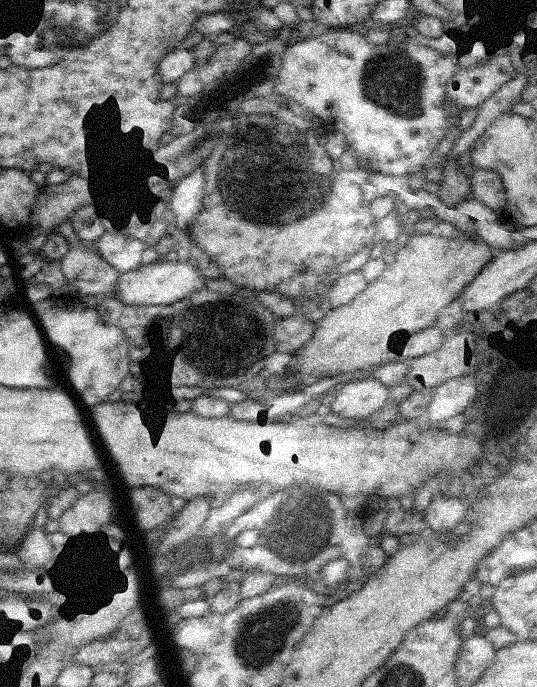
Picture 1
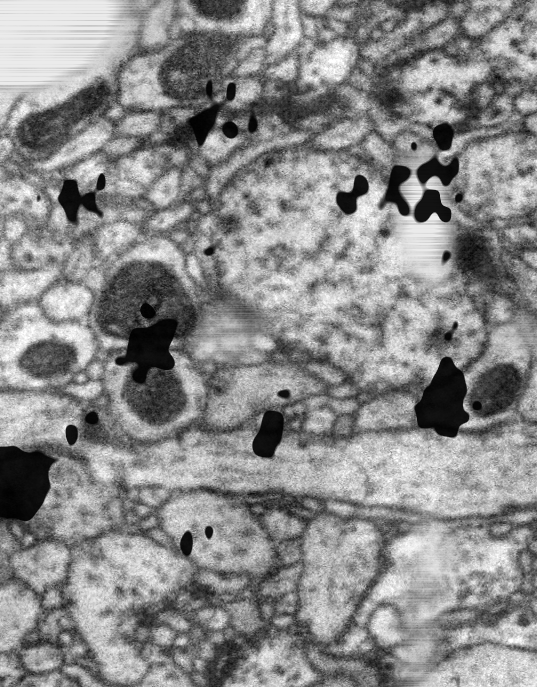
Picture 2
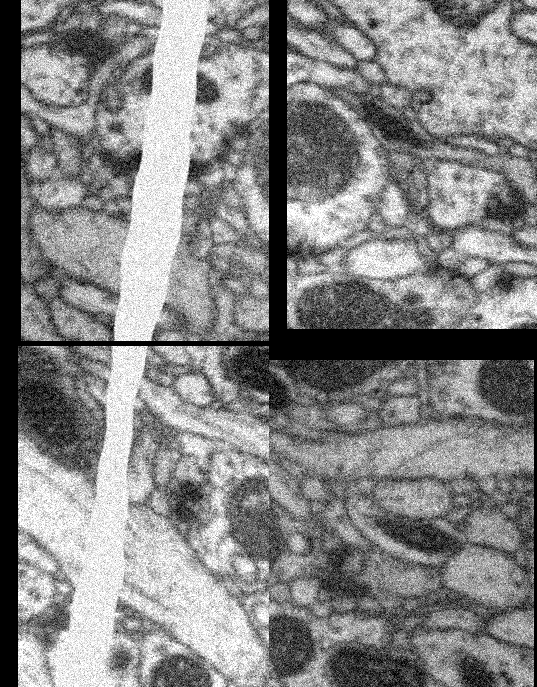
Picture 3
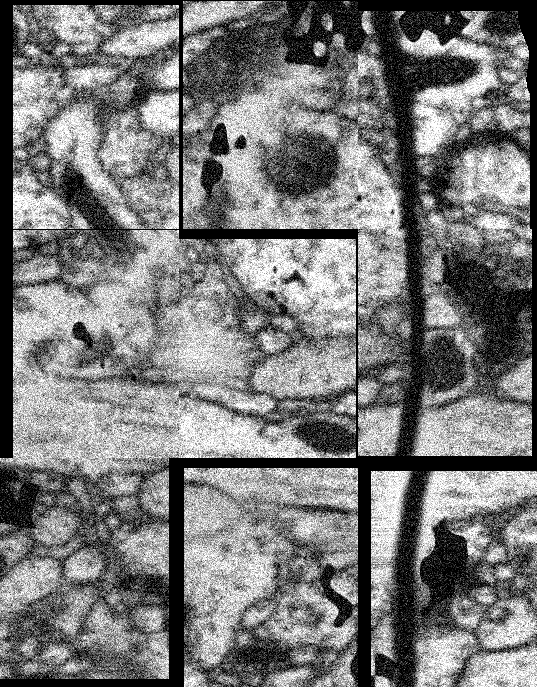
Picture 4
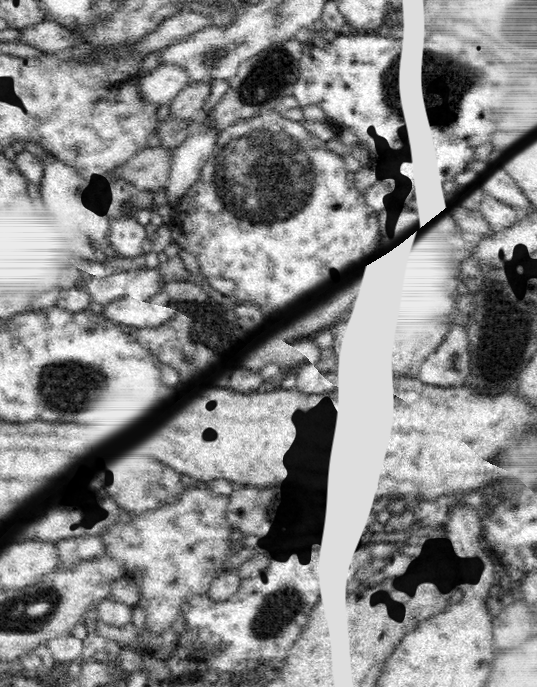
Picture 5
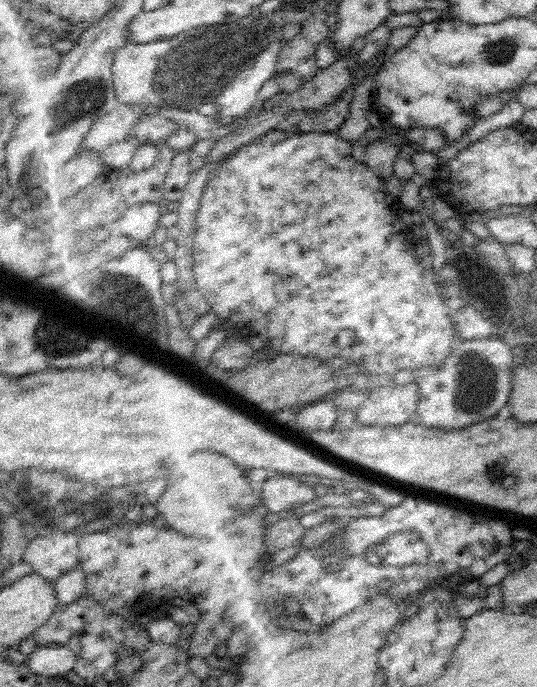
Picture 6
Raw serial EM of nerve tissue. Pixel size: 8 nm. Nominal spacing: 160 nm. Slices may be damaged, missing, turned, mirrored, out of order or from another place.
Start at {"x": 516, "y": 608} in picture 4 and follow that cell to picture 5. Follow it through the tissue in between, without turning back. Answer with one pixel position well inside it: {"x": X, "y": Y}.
{"x": 515, "y": 626}

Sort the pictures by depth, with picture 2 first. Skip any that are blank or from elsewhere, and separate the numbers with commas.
2, 6, 4, 5, 1, 3

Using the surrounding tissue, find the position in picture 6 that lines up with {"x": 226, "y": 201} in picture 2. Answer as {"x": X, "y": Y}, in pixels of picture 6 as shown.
{"x": 215, "y": 209}

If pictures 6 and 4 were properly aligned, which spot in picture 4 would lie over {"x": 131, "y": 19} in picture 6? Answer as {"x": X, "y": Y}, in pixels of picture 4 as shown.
{"x": 153, "y": 27}

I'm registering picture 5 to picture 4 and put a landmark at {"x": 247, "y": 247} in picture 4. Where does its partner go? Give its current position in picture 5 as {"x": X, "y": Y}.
{"x": 217, "y": 253}

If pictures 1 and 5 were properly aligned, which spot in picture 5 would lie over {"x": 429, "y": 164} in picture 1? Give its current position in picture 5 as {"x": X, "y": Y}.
{"x": 457, "y": 175}

